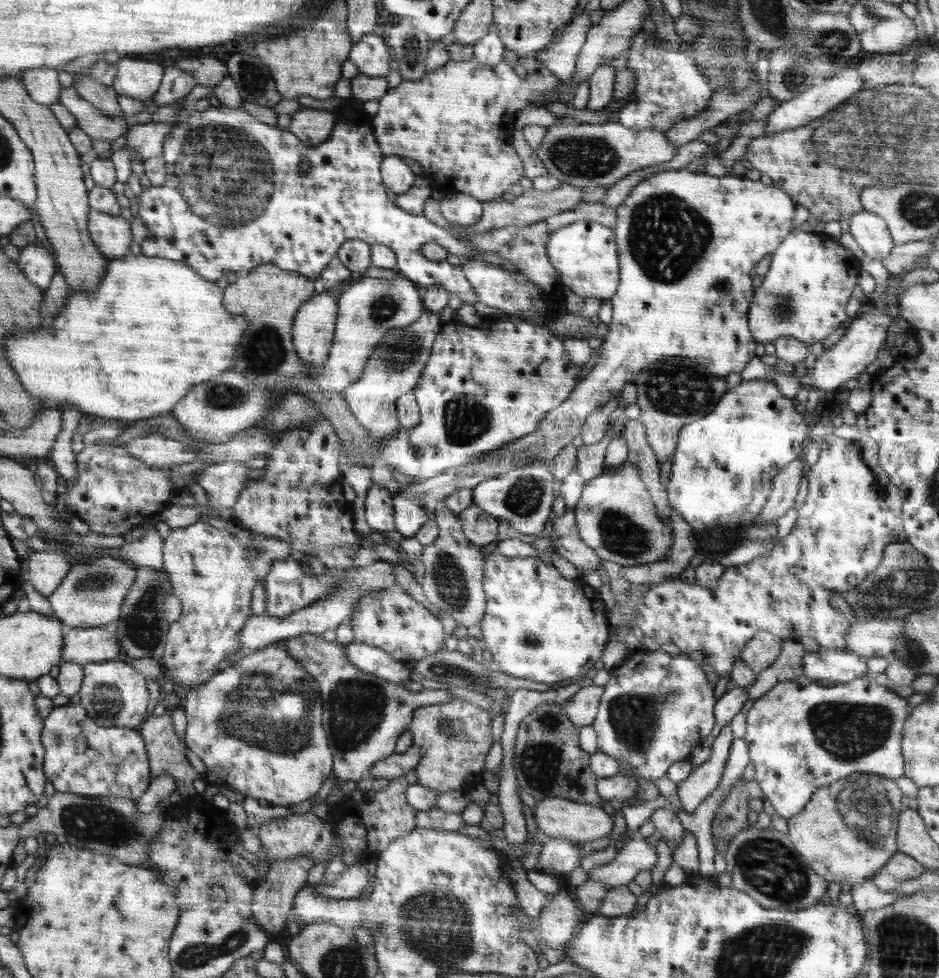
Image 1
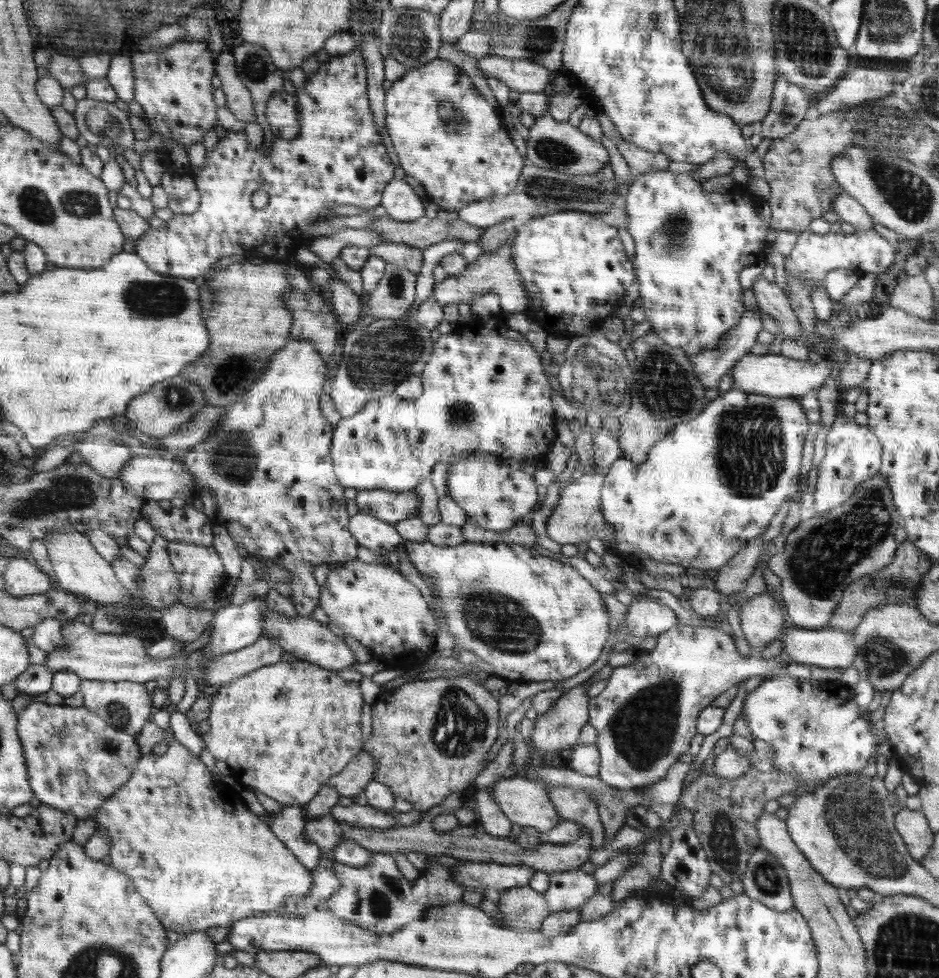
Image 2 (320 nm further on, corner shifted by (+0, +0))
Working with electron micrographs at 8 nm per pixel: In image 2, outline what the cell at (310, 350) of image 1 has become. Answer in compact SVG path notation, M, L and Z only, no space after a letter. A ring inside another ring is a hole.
M290 337L288 344L270 360L270 366L265 370L264 376L238 402L225 408L222 420L218 422L220 426L216 426L212 430L212 434L206 438L206 442L192 446L192 449L185 453L182 458L175 459L180 461L180 463L186 464L186 467L190 468L190 472L193 472L193 478L197 480L198 489L193 498L199 498L199 490L202 487L210 489L210 494L218 505L214 523L223 526L229 532L235 544L242 544L248 555L256 557L264 564L269 562L270 565L286 570L292 575L289 582L290 590L292 590L289 599L293 602L295 611L299 616L309 617L314 612L314 609L320 605L320 590L316 579L314 579L316 567L322 564L340 564L346 561L354 561L356 559L356 548L358 548L357 539L353 537L350 530L346 530L346 526L349 526L349 524L348 514L346 514L344 487L341 486L333 466L332 446L335 429L329 423L329 420L325 418L320 405L321 394L324 393L322 384L324 384L326 370L328 368L322 362L322 354L320 350L316 349L313 342L308 342L304 338Z

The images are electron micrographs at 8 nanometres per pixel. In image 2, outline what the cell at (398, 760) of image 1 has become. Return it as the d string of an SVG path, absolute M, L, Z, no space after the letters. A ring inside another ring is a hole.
M363 750L349 762L345 770L342 770L342 772L336 774L325 783L326 786L335 785L341 796L361 796L366 785L372 782L374 773L374 759Z

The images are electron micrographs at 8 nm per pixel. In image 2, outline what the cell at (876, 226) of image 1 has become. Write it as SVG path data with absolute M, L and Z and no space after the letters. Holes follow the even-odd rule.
M844 190L833 198L831 211L840 215L840 222L848 230L867 231L874 229L874 218L867 213L867 210L854 197L851 197Z

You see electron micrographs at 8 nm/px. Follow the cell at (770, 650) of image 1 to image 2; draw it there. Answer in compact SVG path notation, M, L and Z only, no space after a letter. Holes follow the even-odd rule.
M768 592L750 597L741 606L739 614L744 638L756 653L784 631L782 609Z

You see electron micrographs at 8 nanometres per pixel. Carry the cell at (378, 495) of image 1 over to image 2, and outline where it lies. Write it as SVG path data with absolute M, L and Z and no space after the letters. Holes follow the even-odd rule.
M357 513L349 524L349 530L358 543L369 548L375 555L384 555L402 543L401 533L384 519L376 515Z

